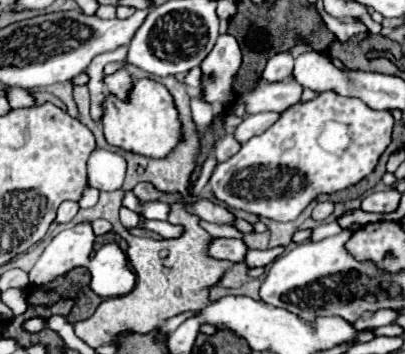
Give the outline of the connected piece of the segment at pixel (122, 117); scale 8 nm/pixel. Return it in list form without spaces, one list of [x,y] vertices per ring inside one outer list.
[[[139,78],[133,82],[129,100],[117,100],[117,96],[107,96],[103,102],[101,126],[105,140],[111,146],[151,158],[161,158],[169,154],[179,142],[179,120],[173,98],[163,84],[149,78]]]

